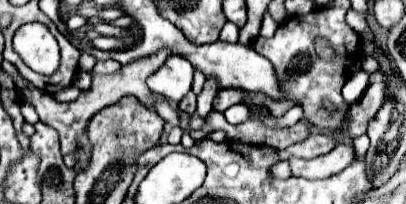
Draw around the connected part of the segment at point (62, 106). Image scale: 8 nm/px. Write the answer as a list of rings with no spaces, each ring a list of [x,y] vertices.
[[[162,48],[162,50],[158,50],[156,54],[152,54],[150,58],[138,58],[138,60],[134,60],[134,62],[123,65],[121,69],[118,70],[118,72],[114,72],[114,74],[108,74],[108,76],[94,76],[92,78],[92,88],[86,90],[86,92],[82,92],[82,94],[78,96],[78,100],[74,100],[74,102],[58,102],[54,96],[42,92],[42,90],[38,90],[38,88],[34,88],[34,84],[32,84],[32,82],[26,82],[26,78],[22,78],[20,74],[18,74],[18,80],[16,80],[16,88],[20,88],[22,98],[24,98],[28,104],[32,104],[32,106],[36,108],[40,120],[42,120],[44,124],[52,126],[54,130],[58,130],[58,134],[60,134],[60,144],[62,144],[62,154],[70,154],[70,152],[74,152],[74,150],[78,148],[78,144],[76,144],[76,134],[88,126],[90,118],[92,118],[96,112],[100,112],[102,108],[106,108],[106,106],[118,102],[122,96],[134,94],[146,108],[154,108],[158,102],[166,100],[166,98],[162,98],[162,96],[154,96],[154,94],[148,90],[146,78],[148,78],[150,74],[154,74],[154,72],[164,64],[164,60],[168,58],[168,54],[170,54],[170,50]]]

